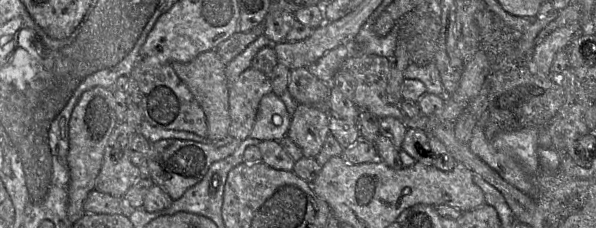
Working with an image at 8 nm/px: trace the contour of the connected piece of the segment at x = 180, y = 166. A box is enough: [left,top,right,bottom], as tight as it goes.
[144,139,241,200]

